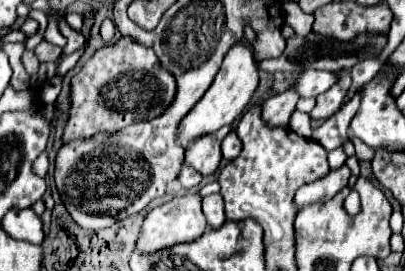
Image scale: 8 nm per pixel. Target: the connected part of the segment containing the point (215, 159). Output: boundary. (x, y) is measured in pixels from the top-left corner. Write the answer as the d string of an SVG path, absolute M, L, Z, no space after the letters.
M223 127L213 135L203 135L193 141L185 151L185 165L199 171L203 177L215 173L221 163L221 141L229 131L231 127Z

